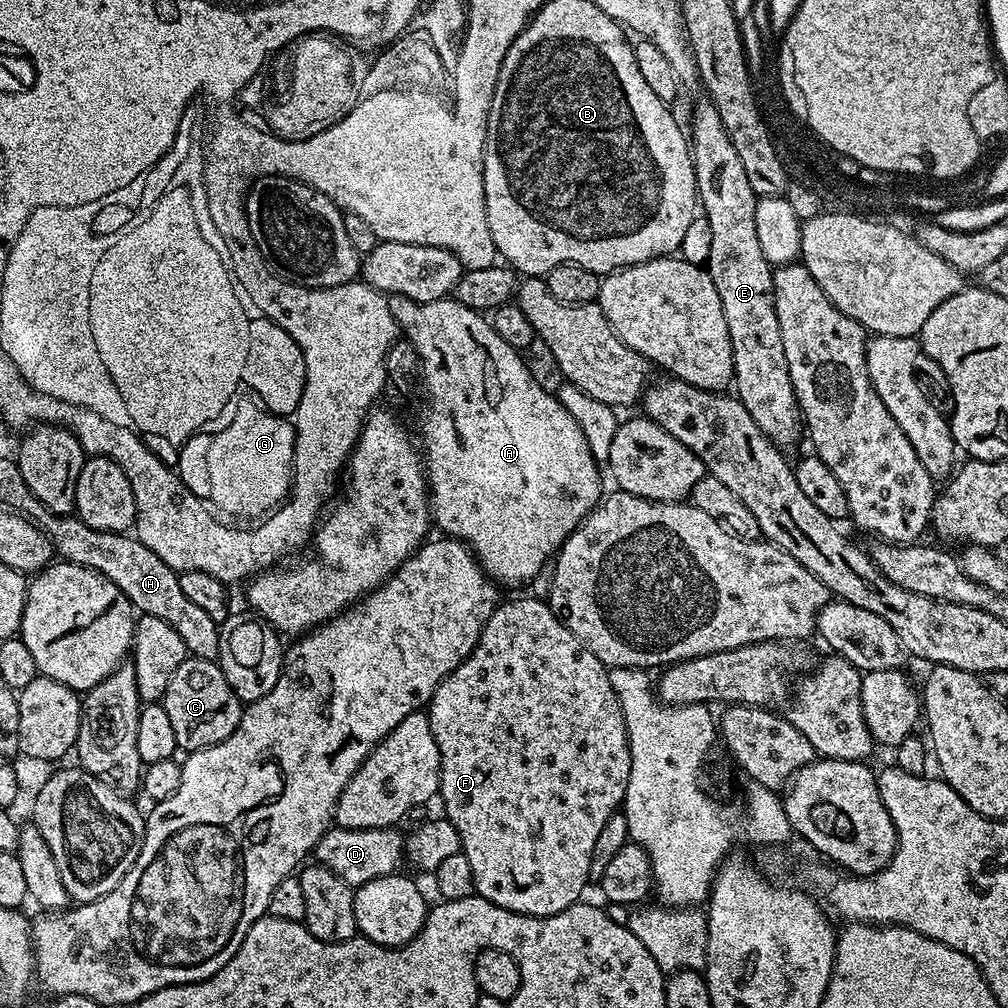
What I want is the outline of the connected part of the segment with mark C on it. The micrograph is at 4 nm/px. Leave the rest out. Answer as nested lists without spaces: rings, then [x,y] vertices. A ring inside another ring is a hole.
[[[185,658],[178,670],[174,670],[162,703],[174,726],[177,749],[188,752],[197,752],[225,740],[238,726],[242,711],[242,701],[230,690],[230,682],[226,682],[226,674],[216,660]]]

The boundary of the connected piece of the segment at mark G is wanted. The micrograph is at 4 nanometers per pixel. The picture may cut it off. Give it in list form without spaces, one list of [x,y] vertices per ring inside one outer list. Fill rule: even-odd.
[[[240,402],[236,404],[236,408],[237,418],[233,421],[232,427],[228,428],[227,432],[224,432],[224,435],[209,448],[211,458],[214,460],[209,460],[207,464],[216,464],[216,466],[213,477],[206,481],[209,496],[207,499],[225,517],[256,516],[255,518],[260,518],[271,513],[287,497],[292,487],[296,425],[289,417],[276,416],[256,402],[253,404]],[[235,448],[240,455],[234,466],[235,472],[225,475],[226,462],[223,454],[225,452],[230,456]]]

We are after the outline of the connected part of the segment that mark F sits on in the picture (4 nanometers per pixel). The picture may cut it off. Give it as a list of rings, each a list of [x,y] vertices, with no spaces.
[[[543,599],[508,600],[505,604],[504,601],[497,603],[495,610],[490,614],[490,618],[484,623],[484,629],[480,631],[480,637],[474,646],[474,650],[438,685],[434,690],[431,700],[426,705],[430,730],[434,730],[434,742],[438,742],[438,754],[440,755],[440,790],[438,800],[444,803],[443,815],[452,823],[454,830],[458,830],[460,850],[464,853],[466,862],[470,862],[470,870],[474,870],[475,895],[494,902],[494,906],[502,906],[506,910],[517,912],[518,914],[526,914],[527,916],[549,916],[550,914],[558,914],[562,910],[566,910],[571,904],[577,903],[583,897],[580,895],[583,894],[584,887],[589,887],[590,881],[588,875],[590,874],[590,858],[594,850],[594,842],[598,842],[598,834],[602,834],[602,826],[606,826],[608,819],[624,803],[626,786],[630,778],[630,762],[632,761],[630,758],[630,746],[628,745],[628,731],[626,730],[624,715],[622,714],[622,706],[614,694],[614,686],[610,686],[608,673],[609,669],[602,661],[594,658],[594,654],[590,654],[590,650],[586,650],[586,646],[582,642],[578,642],[578,638],[574,638],[572,631],[552,613],[552,609],[548,607]]]

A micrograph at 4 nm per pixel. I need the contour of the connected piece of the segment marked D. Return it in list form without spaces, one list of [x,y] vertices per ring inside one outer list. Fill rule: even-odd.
[[[329,827],[322,834],[322,838],[316,843],[314,849],[315,863],[320,864],[326,870],[338,874],[342,882],[349,884],[354,890],[360,885],[371,882],[384,875],[395,873],[405,859],[404,841],[405,833],[390,828],[337,828]]]

